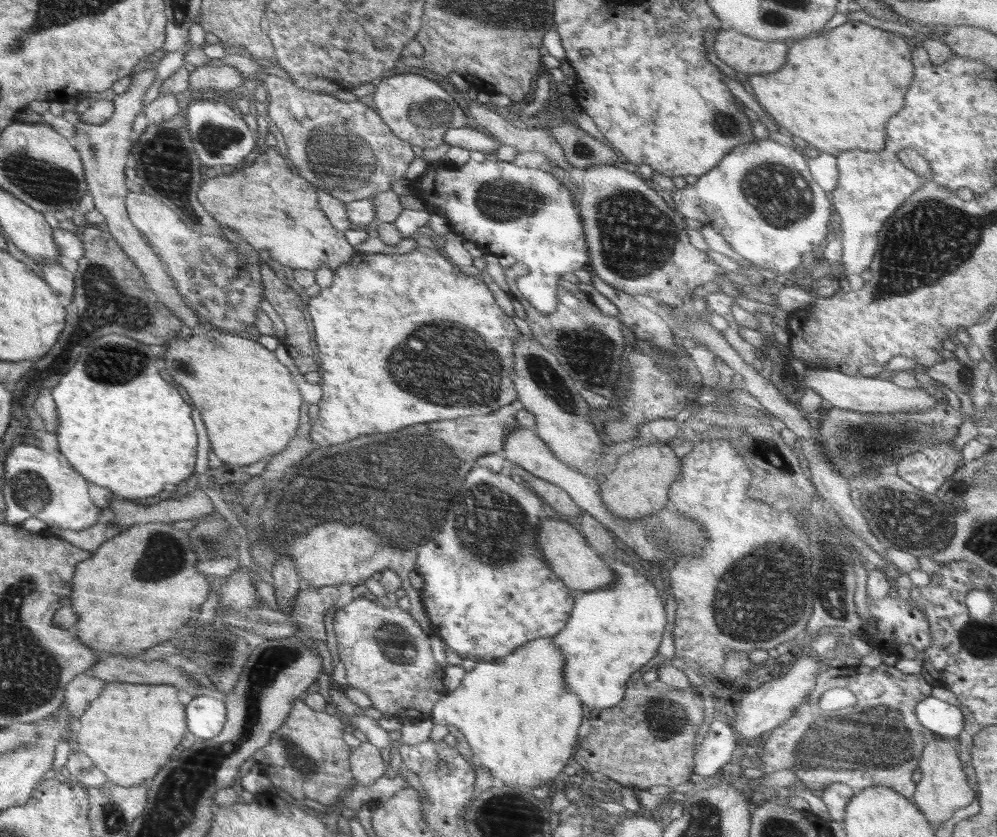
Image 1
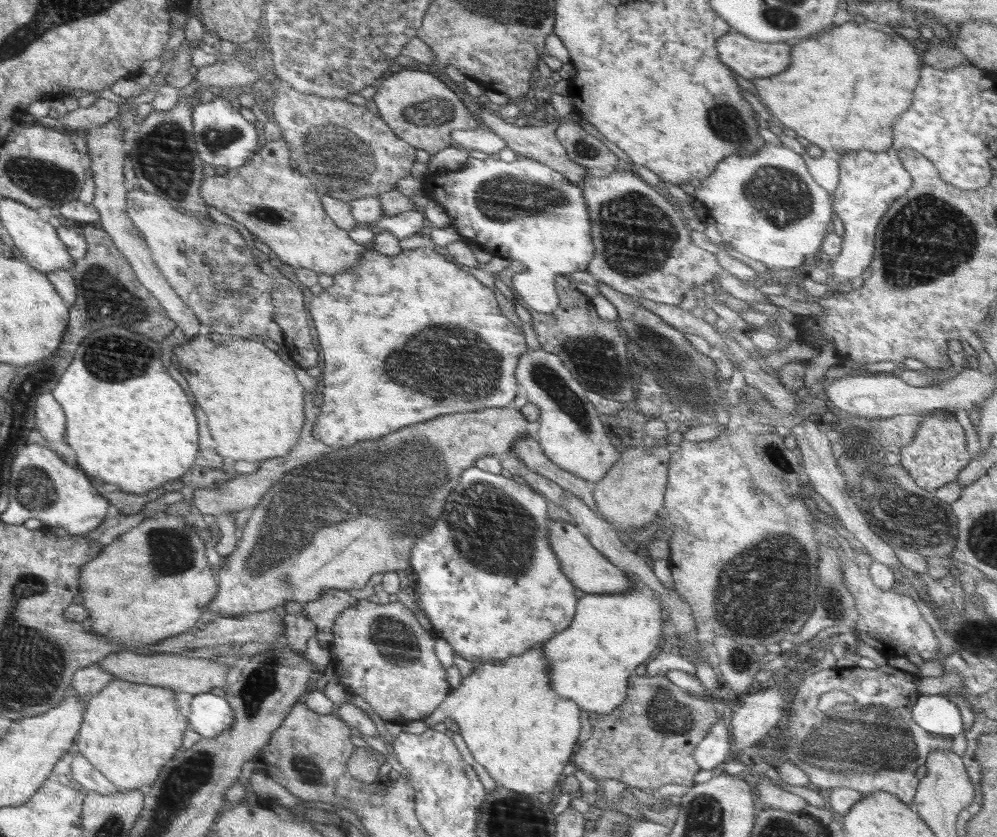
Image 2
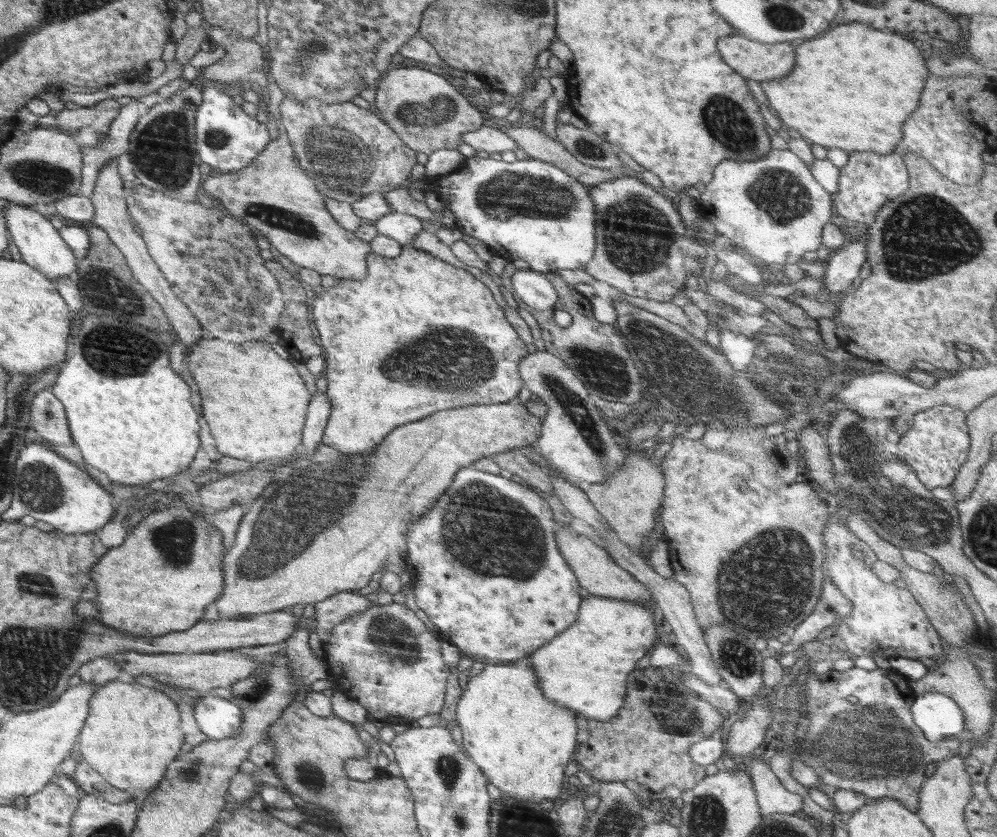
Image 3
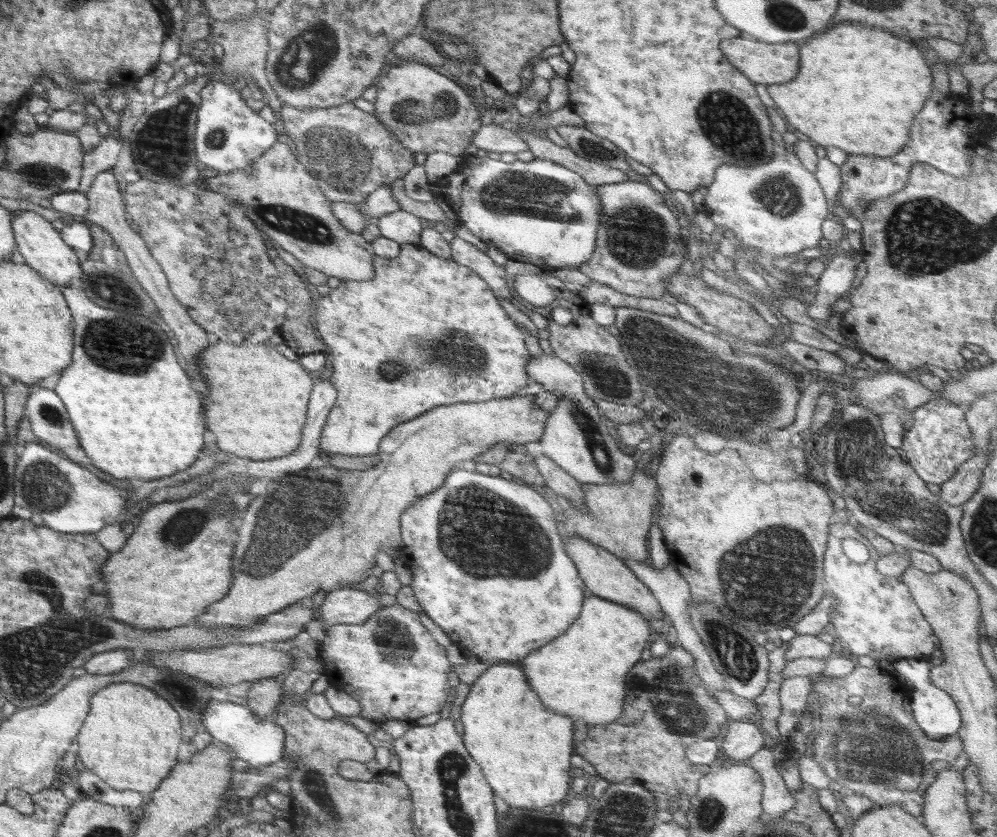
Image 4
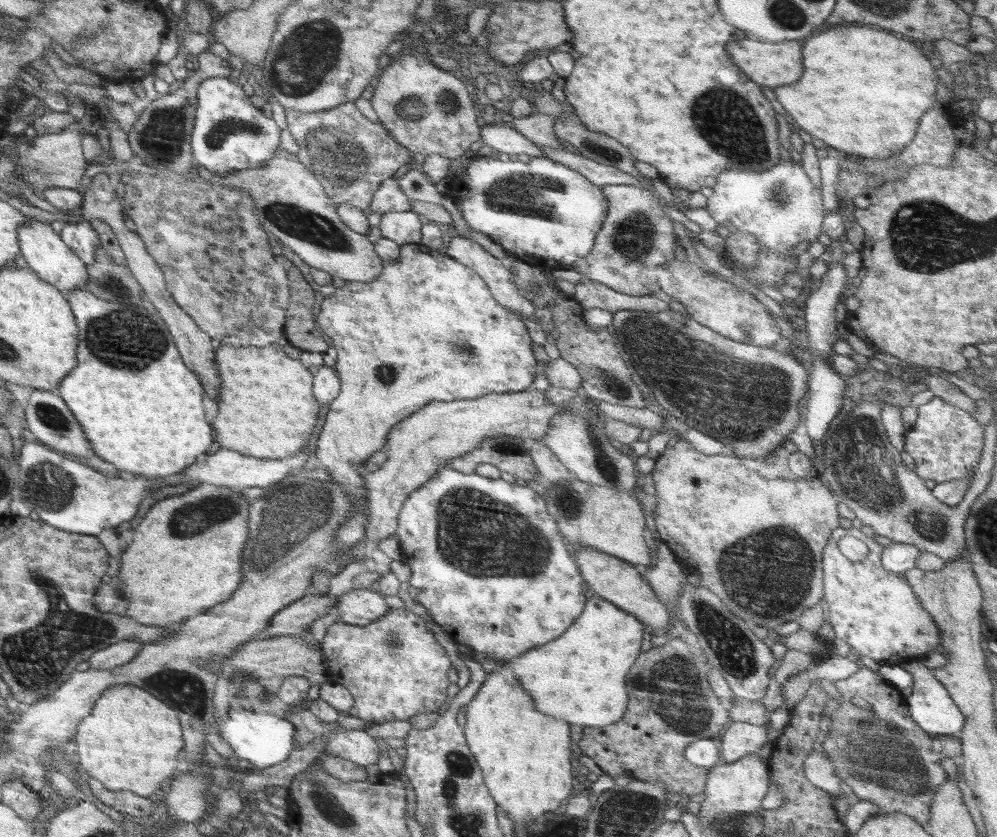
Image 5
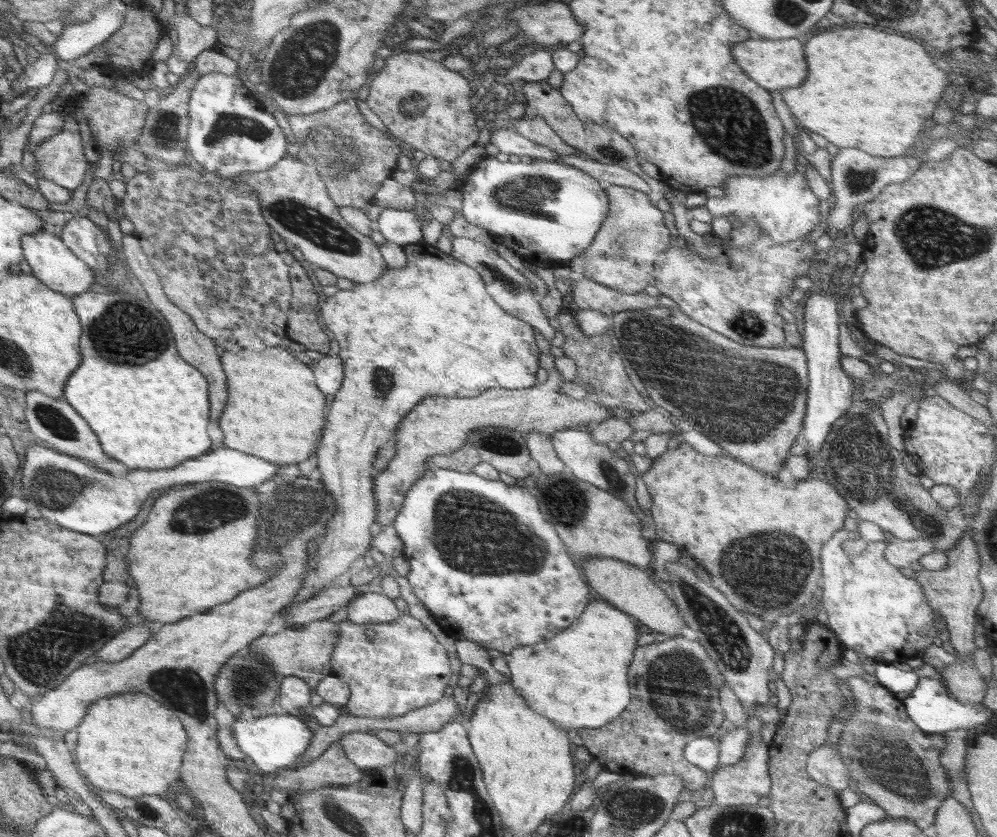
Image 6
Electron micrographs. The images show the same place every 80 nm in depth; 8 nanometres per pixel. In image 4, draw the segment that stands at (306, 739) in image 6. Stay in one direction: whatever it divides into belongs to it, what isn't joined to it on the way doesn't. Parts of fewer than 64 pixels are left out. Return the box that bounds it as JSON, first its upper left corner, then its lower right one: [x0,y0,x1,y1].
[203,701,284,767]

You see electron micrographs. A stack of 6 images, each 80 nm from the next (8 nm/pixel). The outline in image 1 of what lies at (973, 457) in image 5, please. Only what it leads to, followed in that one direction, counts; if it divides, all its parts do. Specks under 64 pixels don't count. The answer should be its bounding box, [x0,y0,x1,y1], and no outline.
[897,440,962,494]

